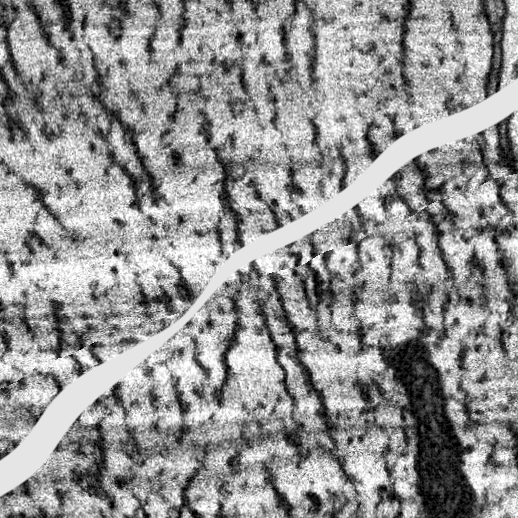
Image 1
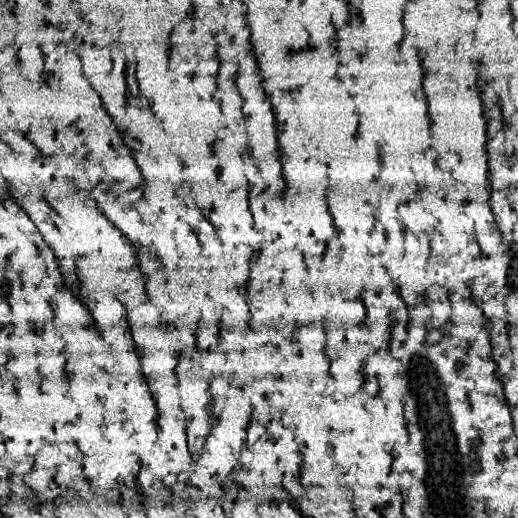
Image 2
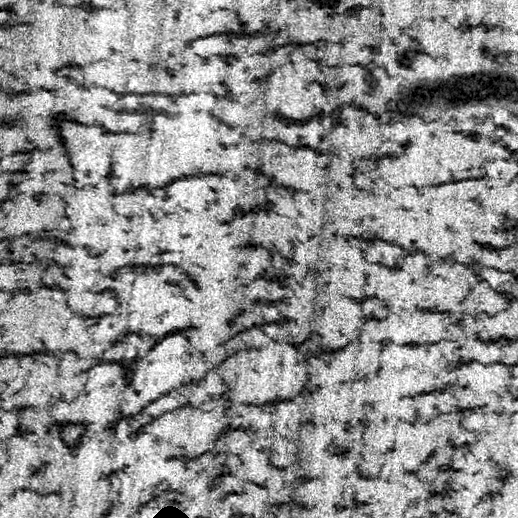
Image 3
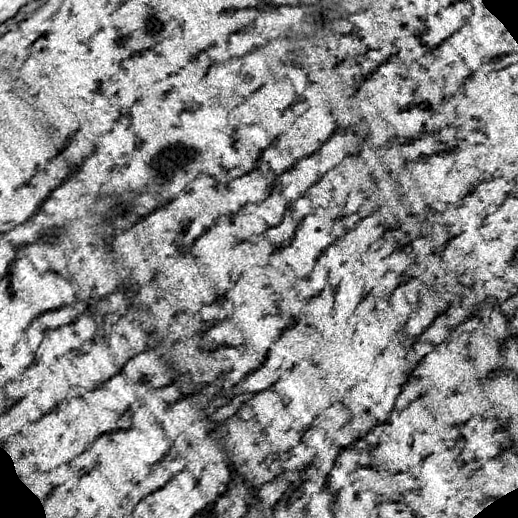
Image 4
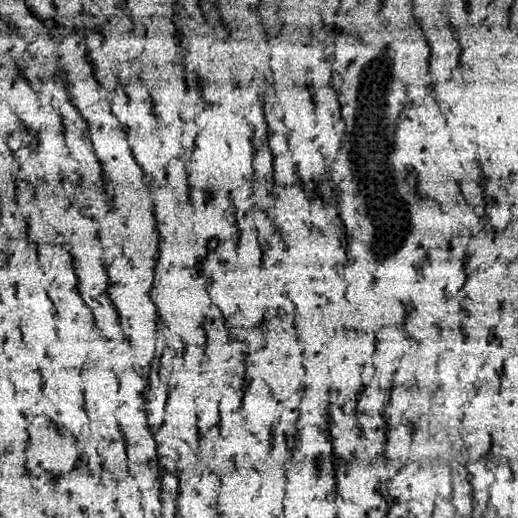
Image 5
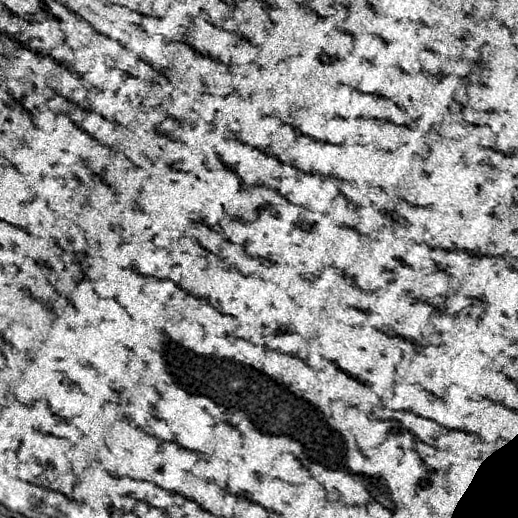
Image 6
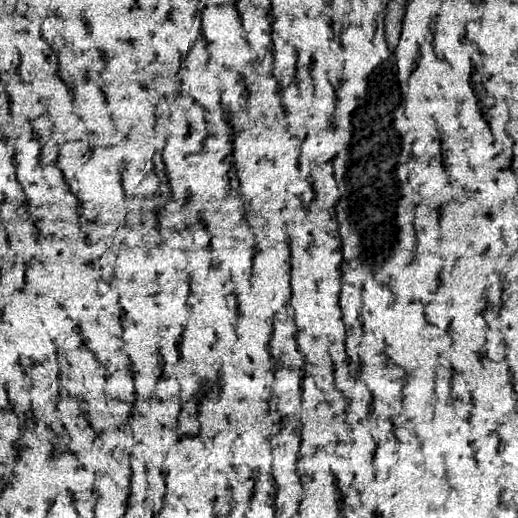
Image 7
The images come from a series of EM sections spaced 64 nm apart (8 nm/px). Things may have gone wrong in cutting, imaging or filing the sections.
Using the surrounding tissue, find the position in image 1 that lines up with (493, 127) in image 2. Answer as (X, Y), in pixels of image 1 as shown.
(451, 99)

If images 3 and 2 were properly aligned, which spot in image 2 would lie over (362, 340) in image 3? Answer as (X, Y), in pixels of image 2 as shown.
(176, 355)

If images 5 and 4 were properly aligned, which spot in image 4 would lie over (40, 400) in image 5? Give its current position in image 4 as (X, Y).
(488, 377)

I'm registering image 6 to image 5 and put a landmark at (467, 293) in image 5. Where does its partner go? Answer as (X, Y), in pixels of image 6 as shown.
(91, 400)

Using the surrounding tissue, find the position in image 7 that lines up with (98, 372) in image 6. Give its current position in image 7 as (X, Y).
(427, 323)

